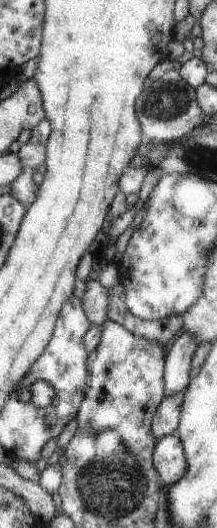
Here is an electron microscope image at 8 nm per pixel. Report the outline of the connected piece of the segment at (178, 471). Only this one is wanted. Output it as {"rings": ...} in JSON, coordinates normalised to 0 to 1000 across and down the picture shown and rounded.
{"rings":[[[806,820],[724,831],[700,866],[705,883],[760,924],[811,915],[857,890],[848,854]]]}

